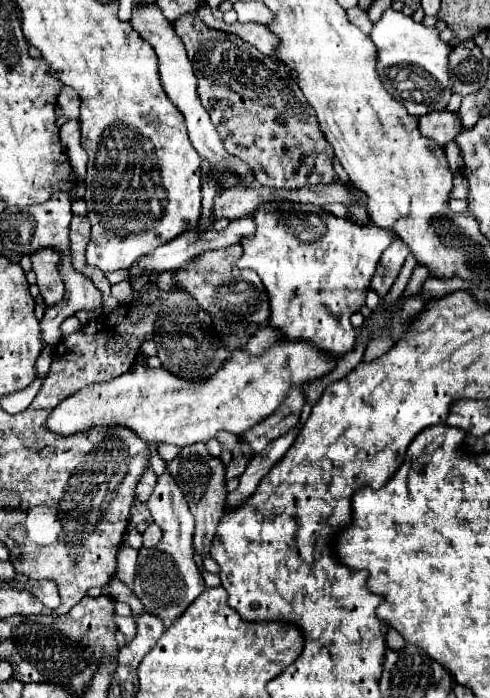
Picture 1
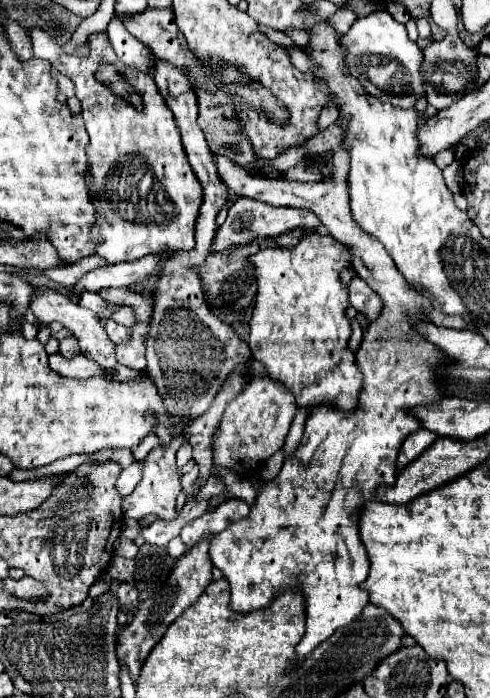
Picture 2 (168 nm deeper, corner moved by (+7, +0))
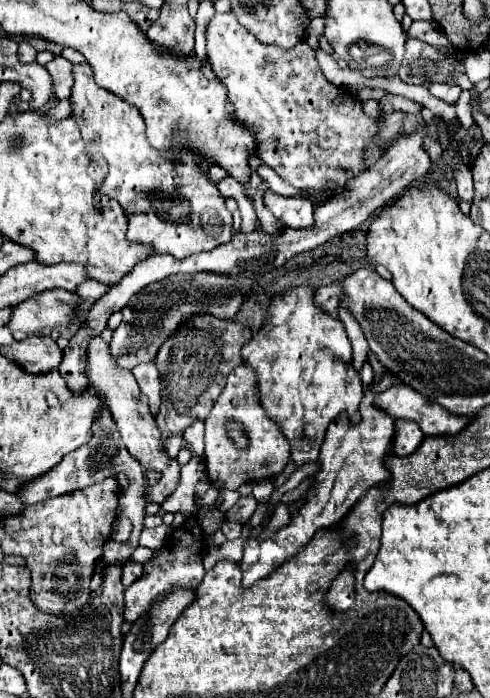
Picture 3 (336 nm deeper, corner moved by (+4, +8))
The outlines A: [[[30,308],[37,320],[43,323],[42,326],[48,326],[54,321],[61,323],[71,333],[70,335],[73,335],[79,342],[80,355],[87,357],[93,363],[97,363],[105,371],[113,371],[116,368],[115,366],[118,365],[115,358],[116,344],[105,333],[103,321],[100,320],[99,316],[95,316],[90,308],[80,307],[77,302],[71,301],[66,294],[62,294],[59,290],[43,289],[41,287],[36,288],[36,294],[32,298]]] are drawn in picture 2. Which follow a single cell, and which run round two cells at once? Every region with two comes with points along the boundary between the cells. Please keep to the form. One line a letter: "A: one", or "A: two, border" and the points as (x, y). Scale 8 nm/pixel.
A: one

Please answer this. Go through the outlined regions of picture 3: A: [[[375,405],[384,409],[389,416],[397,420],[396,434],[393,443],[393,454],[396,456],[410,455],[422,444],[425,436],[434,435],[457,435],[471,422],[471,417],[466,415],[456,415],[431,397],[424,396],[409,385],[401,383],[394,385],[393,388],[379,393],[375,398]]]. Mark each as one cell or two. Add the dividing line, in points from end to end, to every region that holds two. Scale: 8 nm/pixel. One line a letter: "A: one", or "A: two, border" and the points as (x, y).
A: two, border (397, 420), (399, 418), (413, 420), (425, 435)

